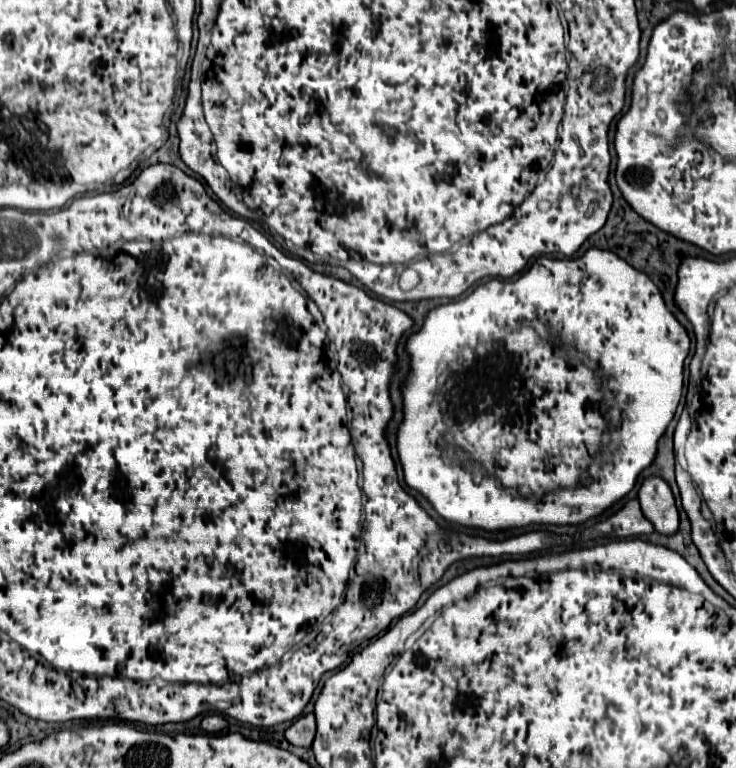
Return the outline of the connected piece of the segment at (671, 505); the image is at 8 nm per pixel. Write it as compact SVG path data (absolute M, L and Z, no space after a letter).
M651 476L645 478L639 488L639 504L645 518L653 524L655 532L663 536L673 536L679 528L679 512L675 498L665 480Z

